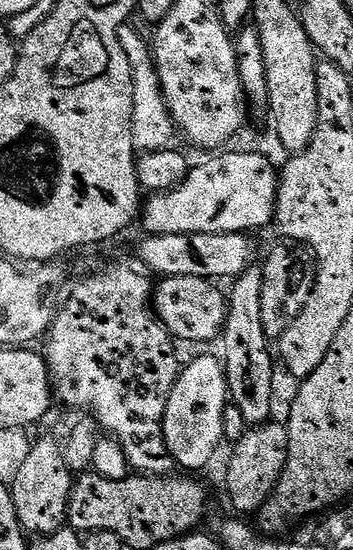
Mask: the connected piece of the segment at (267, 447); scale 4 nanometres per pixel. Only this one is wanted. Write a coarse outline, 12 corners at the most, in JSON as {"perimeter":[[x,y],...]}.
{"perimeter":[[283,424],[249,428],[231,446],[228,497],[255,514],[288,462]]}

